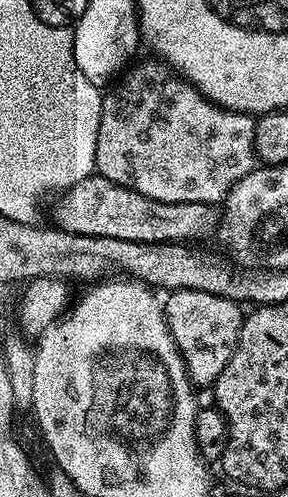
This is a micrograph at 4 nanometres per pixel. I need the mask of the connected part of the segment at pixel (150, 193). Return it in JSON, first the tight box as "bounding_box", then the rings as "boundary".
{"bounding_box":[96,58,258,204],"boundary":[[[151,58],[145,63],[133,62],[104,95],[98,125],[96,171],[154,201],[223,204],[232,186],[258,166],[254,149],[256,119],[245,111],[229,111],[211,103],[193,83],[173,71],[167,63]]]}

